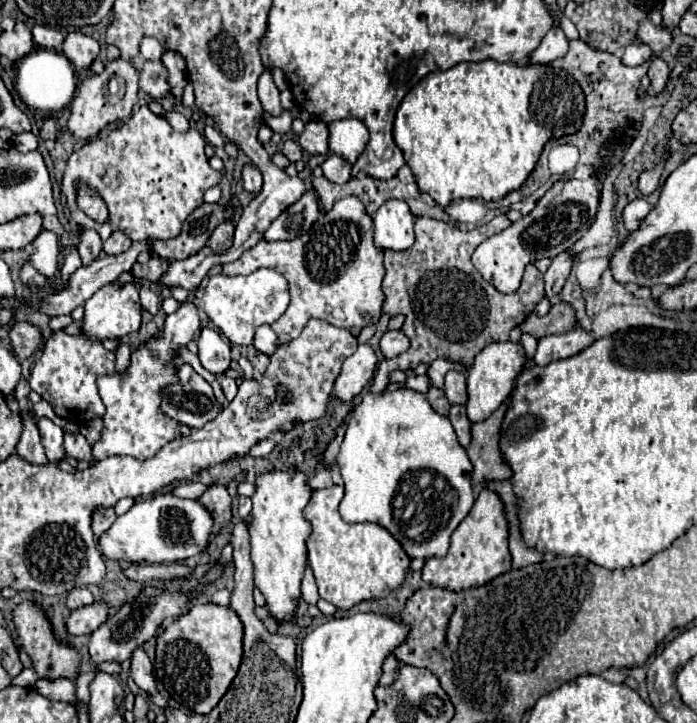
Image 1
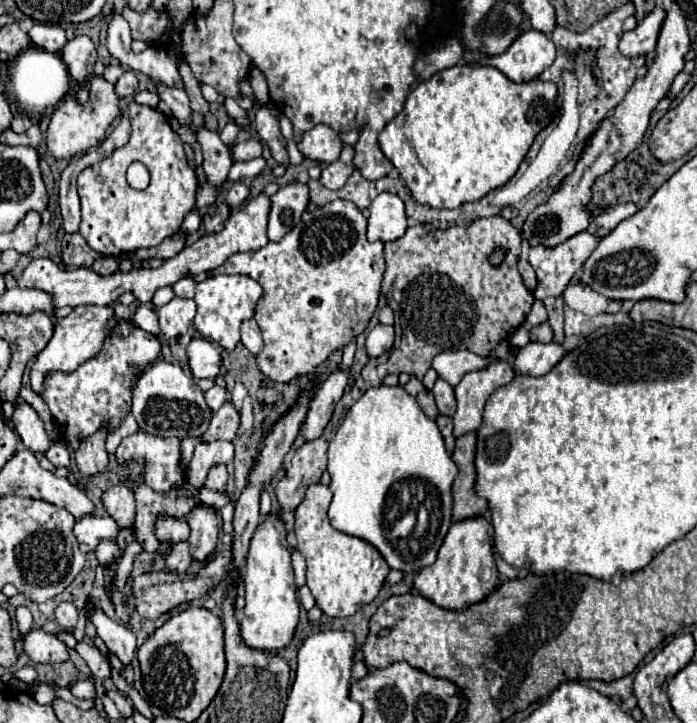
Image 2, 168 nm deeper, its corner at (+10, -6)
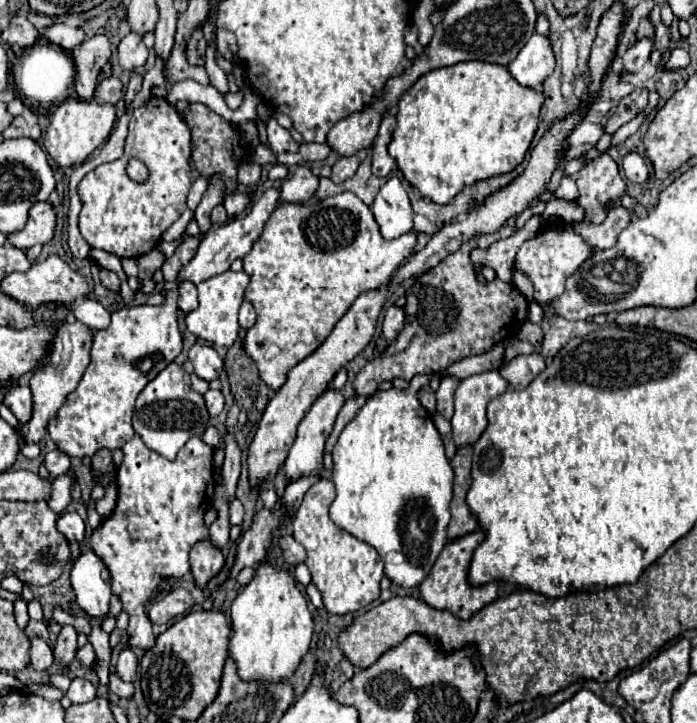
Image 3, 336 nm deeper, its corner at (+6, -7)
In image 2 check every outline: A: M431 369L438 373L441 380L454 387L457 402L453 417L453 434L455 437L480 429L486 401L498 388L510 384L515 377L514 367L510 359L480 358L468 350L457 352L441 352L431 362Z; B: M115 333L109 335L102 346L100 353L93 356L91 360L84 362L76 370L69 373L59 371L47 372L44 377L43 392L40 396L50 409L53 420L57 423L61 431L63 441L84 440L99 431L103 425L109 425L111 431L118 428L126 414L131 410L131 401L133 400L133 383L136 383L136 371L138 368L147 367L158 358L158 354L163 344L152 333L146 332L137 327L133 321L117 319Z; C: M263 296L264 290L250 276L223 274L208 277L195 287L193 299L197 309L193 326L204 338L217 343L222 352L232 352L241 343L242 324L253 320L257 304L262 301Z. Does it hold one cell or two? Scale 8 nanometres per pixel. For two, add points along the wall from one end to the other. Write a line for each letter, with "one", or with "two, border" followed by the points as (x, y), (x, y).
A: two, border (493, 360), (480, 369), (468, 371), (455, 387)
B: one
C: one

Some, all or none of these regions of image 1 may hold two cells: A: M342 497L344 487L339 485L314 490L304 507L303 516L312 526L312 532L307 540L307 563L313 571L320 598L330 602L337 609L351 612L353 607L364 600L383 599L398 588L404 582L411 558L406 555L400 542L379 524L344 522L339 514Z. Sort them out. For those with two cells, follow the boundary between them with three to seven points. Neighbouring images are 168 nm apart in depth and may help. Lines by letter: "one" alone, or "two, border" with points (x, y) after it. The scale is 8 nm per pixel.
A: one

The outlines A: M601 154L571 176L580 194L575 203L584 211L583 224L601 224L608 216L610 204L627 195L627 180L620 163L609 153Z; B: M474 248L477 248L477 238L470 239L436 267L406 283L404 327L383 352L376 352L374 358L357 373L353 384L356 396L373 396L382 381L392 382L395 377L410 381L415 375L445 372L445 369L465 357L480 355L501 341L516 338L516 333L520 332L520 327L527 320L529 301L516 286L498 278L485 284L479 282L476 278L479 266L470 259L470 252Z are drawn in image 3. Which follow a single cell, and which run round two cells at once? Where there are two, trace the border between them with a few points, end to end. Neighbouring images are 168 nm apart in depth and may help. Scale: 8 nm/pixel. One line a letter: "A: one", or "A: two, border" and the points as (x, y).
A: one
B: one

